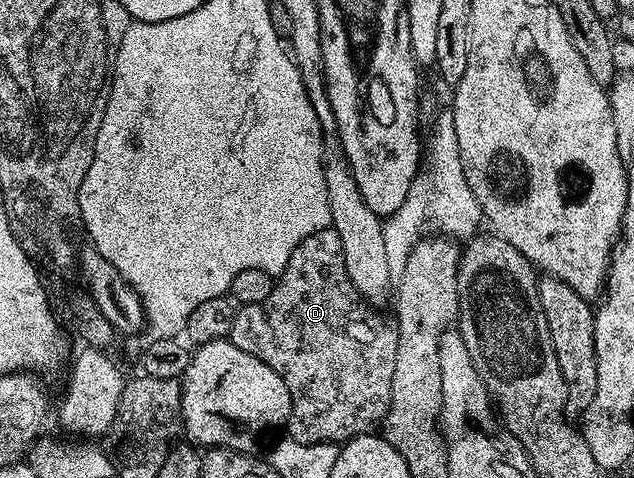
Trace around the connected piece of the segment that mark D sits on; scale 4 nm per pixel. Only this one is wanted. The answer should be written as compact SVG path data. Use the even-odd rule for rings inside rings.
M330 227L305 235L289 263L278 274L269 299L261 303L239 305L234 310L229 340L241 351L261 359L289 387L291 416L285 426L286 436L302 445L329 441L342 443L374 430L389 411L393 391L393 367L397 364L398 329L390 320L374 313L372 306L353 287L349 271L345 271L345 255L341 251L341 235Z

